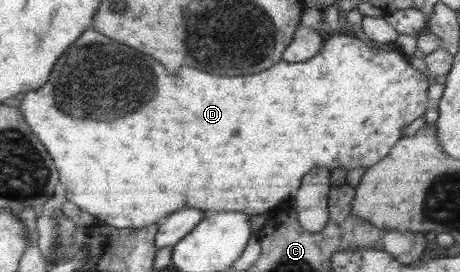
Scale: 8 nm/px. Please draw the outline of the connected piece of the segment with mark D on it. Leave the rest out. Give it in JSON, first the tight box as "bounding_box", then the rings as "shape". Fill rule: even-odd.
{"bounding_box":[18,29,432,229],"shape":[[[88,29],[80,35],[78,41],[74,41],[74,45],[68,47],[66,55],[62,55],[62,59],[56,61],[48,83],[36,91],[27,91],[24,94],[18,111],[22,113],[25,121],[28,121],[28,125],[44,143],[52,161],[56,163],[60,181],[66,185],[66,191],[68,191],[66,193],[68,200],[75,203],[82,211],[94,215],[104,224],[118,229],[142,228],[160,223],[171,213],[180,211],[184,207],[194,207],[205,213],[237,211],[250,216],[258,215],[268,212],[285,199],[294,197],[302,178],[314,167],[324,167],[330,171],[342,168],[348,172],[354,168],[368,169],[375,165],[390,153],[394,144],[404,135],[404,129],[412,121],[425,116],[426,110],[432,105],[427,94],[431,82],[420,70],[414,69],[409,57],[405,56],[394,43],[376,44],[376,46],[377,50],[370,49],[364,41],[356,38],[355,35],[352,36],[346,30],[330,35],[312,59],[298,63],[282,60],[258,75],[218,77],[218,75],[208,75],[204,71],[198,71],[194,67],[182,67],[178,77],[170,77],[166,69],[162,67],[162,63],[158,63],[156,59],[150,59],[150,55],[142,55],[140,51],[134,51],[132,47],[116,43],[114,39],[108,39],[100,35],[98,31]],[[94,133],[100,133],[100,139],[96,139]]]}

